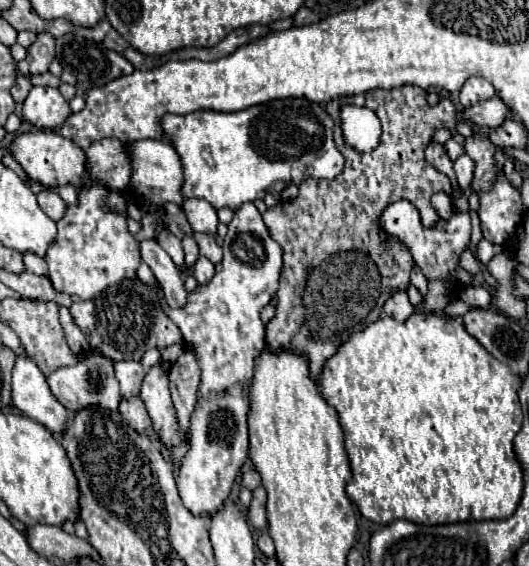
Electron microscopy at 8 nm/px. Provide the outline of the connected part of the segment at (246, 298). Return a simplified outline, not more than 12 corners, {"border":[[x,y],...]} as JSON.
{"border":[[253,203],[235,211],[223,269],[183,309],[157,297],[197,351],[199,403],[177,475],[213,515],[249,457],[259,311],[281,245]]}

